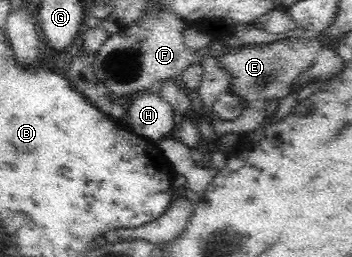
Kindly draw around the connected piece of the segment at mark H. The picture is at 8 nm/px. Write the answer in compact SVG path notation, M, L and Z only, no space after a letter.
M154 89L139 91L125 100L127 127L138 136L159 142L178 127L174 108Z

